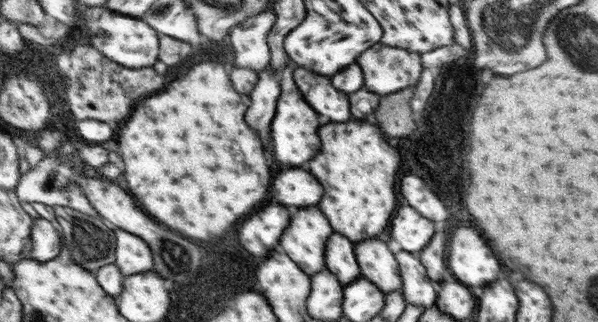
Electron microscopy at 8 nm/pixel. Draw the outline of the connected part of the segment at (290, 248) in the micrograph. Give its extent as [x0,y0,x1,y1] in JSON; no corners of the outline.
[278,206,331,275]

